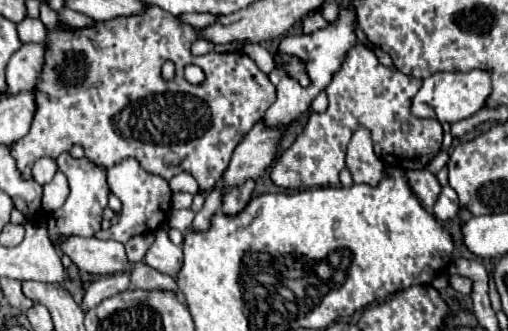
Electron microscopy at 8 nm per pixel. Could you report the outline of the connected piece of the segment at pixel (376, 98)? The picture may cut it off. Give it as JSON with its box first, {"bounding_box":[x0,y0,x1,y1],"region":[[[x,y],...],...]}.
{"bounding_box":[270,44,442,190],"region":[[[356,44],[344,58],[342,68],[334,74],[332,82],[326,88],[328,94],[328,110],[324,114],[312,114],[304,132],[296,138],[296,142],[278,158],[276,166],[270,172],[270,178],[276,186],[280,188],[290,188],[290,190],[298,190],[298,188],[314,188],[314,186],[338,186],[338,174],[346,168],[344,158],[346,158],[346,146],[350,142],[352,132],[356,130],[358,124],[366,126],[372,132],[372,140],[374,140],[374,152],[376,156],[392,166],[404,168],[404,170],[416,170],[416,168],[424,168],[438,152],[442,146],[442,126],[438,120],[420,120],[420,118],[412,118],[408,106],[410,106],[410,98],[418,92],[418,88],[422,86],[422,80],[414,78],[414,76],[406,76],[402,72],[392,72],[390,68],[382,66],[378,62],[378,58],[374,56],[372,50],[368,50],[362,44]]]}

